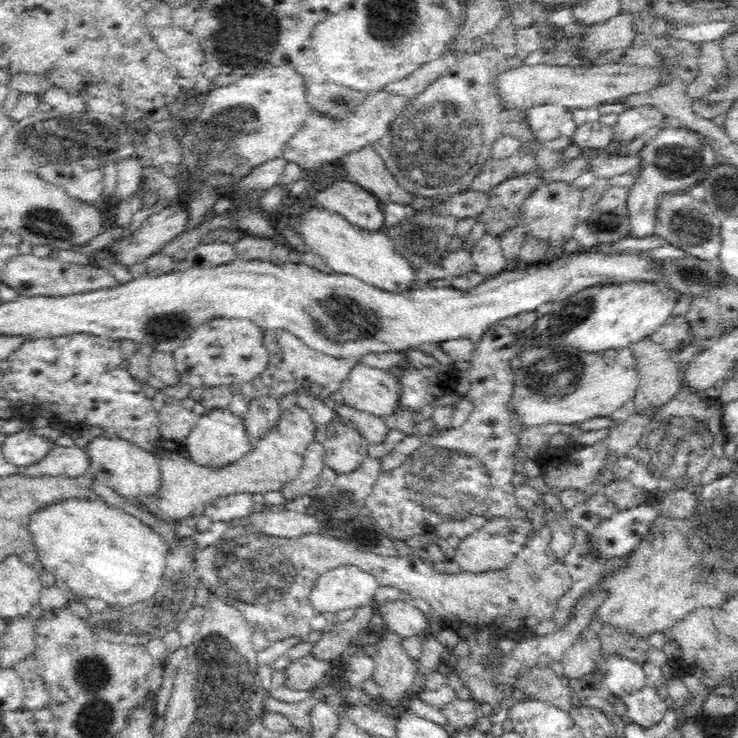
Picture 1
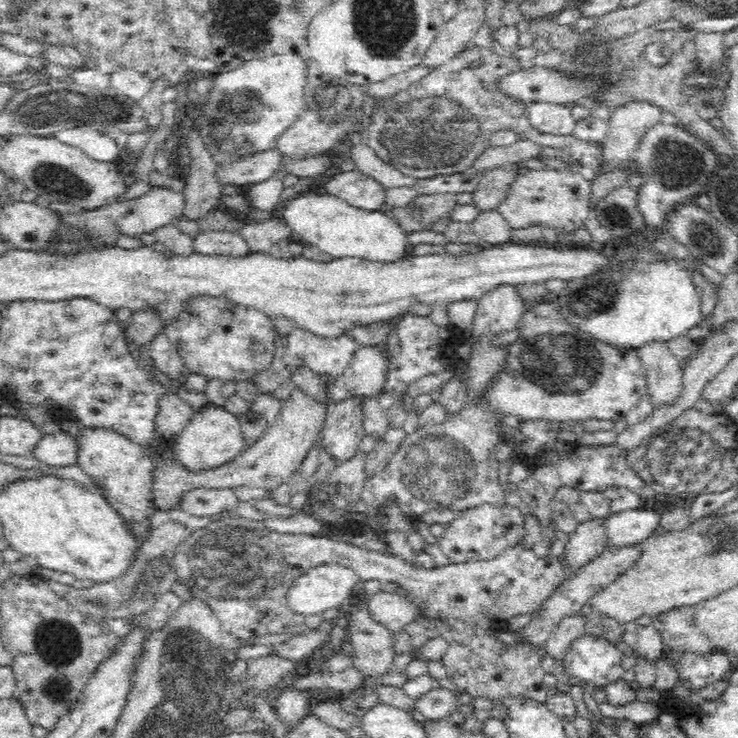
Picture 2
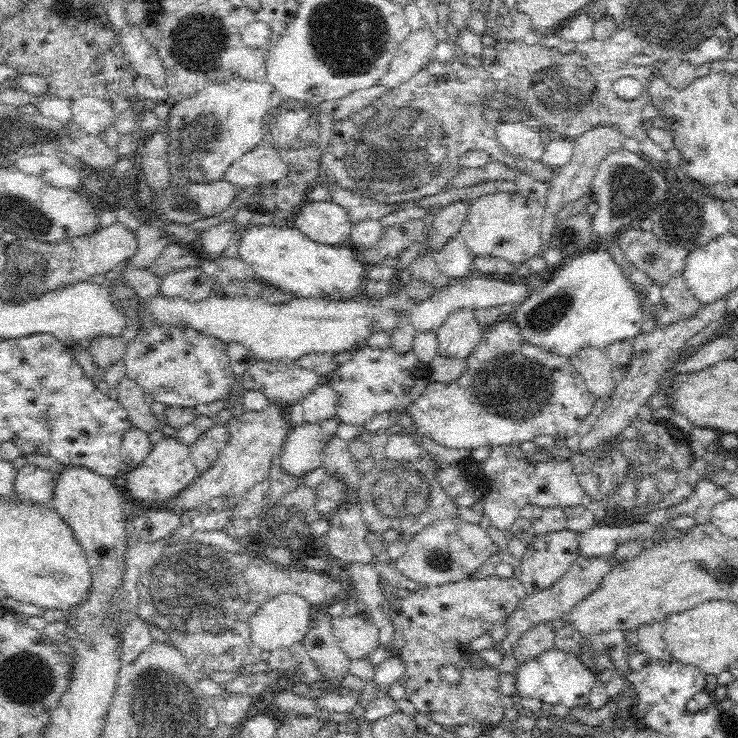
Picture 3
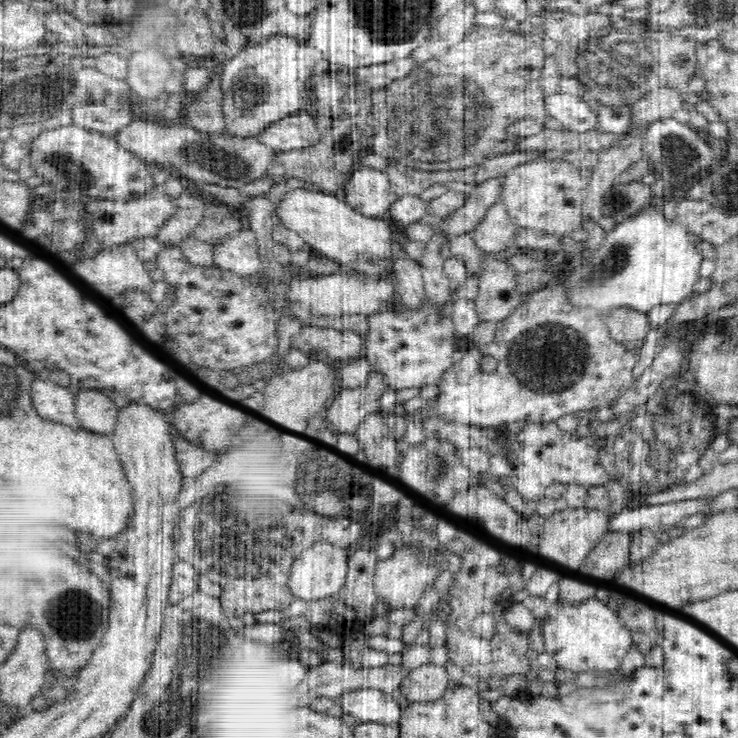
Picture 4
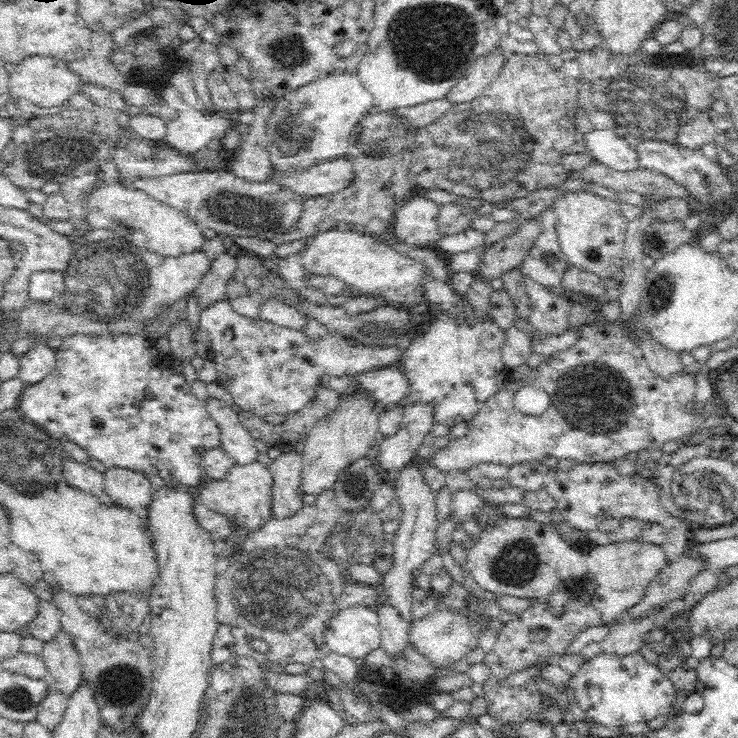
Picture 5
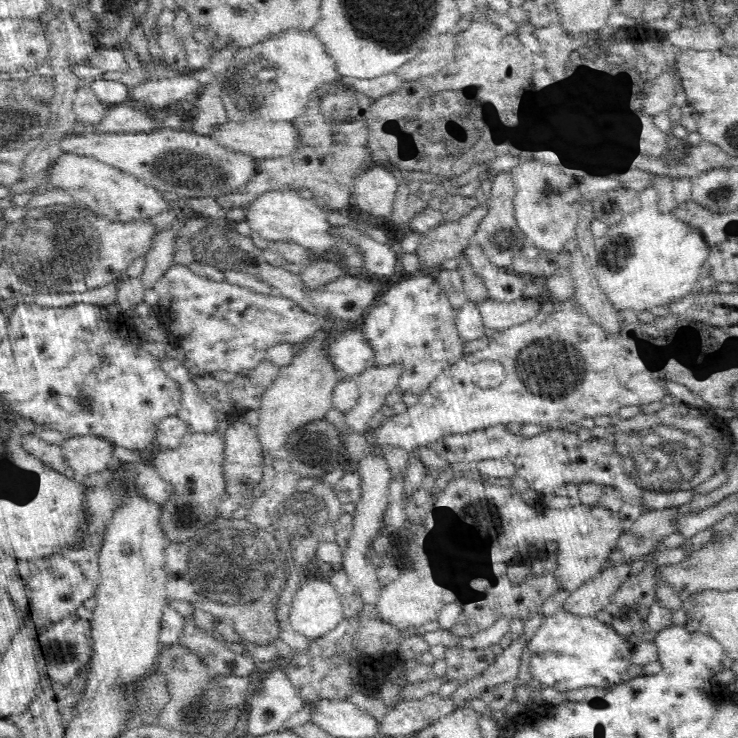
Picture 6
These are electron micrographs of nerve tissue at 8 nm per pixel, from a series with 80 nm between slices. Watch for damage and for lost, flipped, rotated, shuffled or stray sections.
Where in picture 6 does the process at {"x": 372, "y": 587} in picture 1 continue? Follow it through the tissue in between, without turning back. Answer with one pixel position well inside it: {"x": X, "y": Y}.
{"x": 316, "y": 609}

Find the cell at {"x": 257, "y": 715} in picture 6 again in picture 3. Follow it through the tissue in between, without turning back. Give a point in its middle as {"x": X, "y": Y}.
{"x": 258, "y": 733}

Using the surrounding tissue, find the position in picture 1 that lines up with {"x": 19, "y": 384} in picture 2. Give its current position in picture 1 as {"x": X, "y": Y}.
{"x": 30, "y": 408}

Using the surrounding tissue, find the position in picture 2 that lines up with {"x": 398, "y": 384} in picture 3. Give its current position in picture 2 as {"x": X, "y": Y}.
{"x": 435, "y": 351}

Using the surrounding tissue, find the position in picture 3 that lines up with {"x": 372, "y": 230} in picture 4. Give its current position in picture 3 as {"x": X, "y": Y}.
{"x": 331, "y": 261}

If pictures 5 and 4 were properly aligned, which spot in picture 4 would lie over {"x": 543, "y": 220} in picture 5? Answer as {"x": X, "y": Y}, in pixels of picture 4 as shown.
{"x": 495, "y": 190}

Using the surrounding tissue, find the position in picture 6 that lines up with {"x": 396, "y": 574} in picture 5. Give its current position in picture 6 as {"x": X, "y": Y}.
{"x": 356, "y": 543}

